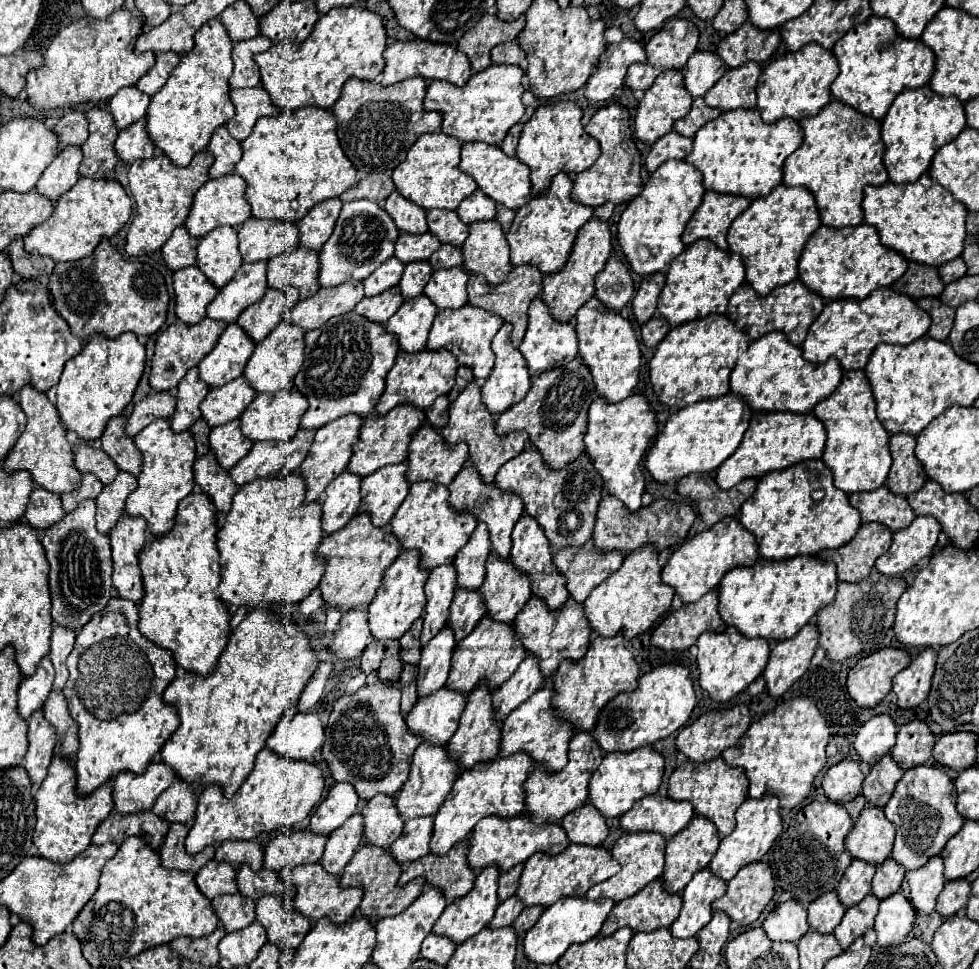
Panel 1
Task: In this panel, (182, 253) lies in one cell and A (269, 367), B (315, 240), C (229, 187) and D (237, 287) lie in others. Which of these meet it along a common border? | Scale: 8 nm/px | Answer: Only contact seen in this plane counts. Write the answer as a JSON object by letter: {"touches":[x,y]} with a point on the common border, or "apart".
{"A":"apart","B":"apart","C":{"touches":[189,233]},"D":"apart"}

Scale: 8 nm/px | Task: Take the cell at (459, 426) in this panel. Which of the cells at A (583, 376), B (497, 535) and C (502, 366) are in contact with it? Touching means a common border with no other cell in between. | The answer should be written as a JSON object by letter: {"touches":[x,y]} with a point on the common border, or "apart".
{"A":{"touches":[511,431]},"B":{"touches":[480,473]},"C":{"touches":[484,402]}}

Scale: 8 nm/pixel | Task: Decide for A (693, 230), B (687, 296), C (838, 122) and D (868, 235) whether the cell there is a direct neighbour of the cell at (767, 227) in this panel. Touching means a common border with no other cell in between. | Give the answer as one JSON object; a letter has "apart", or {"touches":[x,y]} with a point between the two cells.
{"A":{"touches":[732,222]},"B":{"touches":[742,261]},"C":{"touches":[812,193]},"D":{"touches":[804,248]}}

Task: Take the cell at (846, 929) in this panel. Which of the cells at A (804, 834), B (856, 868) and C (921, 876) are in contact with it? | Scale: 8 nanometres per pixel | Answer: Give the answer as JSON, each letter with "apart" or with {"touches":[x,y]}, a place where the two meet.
{"A":"apart","B":{"touches":[859,901]},"C":"apart"}

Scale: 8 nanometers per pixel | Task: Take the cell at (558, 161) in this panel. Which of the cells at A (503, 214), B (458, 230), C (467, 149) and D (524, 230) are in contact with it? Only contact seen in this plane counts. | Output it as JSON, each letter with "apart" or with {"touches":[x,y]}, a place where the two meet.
{"A":"apart","B":"apart","C":{"touches":[529,170]},"D":{"touches":[550,182]}}

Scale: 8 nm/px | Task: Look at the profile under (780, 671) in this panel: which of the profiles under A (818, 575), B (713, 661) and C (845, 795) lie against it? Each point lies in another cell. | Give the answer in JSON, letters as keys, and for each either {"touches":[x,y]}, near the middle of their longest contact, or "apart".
{"A":{"touches":[793,635]},"B":{"touches":[767,659]},"C":"apart"}

